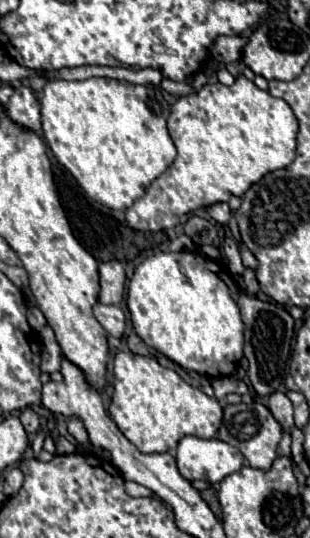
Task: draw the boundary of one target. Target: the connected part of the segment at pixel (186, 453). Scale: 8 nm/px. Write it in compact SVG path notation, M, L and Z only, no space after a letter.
M185 436L177 446L179 472L189 480L205 480L209 484L221 482L227 474L243 468L243 454L217 438L203 440L197 436Z

